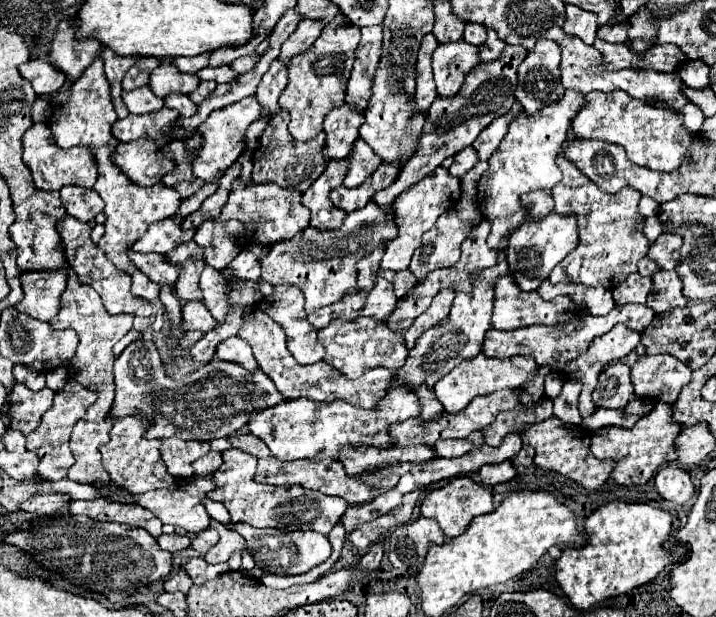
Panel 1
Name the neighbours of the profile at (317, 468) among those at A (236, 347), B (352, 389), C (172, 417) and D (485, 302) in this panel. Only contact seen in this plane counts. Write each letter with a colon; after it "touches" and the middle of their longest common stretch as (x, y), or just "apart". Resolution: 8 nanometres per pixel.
A: apart
B: apart
C: touches (235, 433)
D: touches (284, 459)

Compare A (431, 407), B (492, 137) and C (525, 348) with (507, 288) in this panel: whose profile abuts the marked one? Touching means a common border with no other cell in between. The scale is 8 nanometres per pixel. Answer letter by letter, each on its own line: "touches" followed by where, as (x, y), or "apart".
A: apart
B: apart
C: touches (538, 323)

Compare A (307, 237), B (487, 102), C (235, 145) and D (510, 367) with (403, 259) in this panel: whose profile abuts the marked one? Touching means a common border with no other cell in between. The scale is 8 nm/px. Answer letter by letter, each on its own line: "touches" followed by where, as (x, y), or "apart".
A: touches (394, 222)
B: touches (416, 183)
C: apart
D: apart

